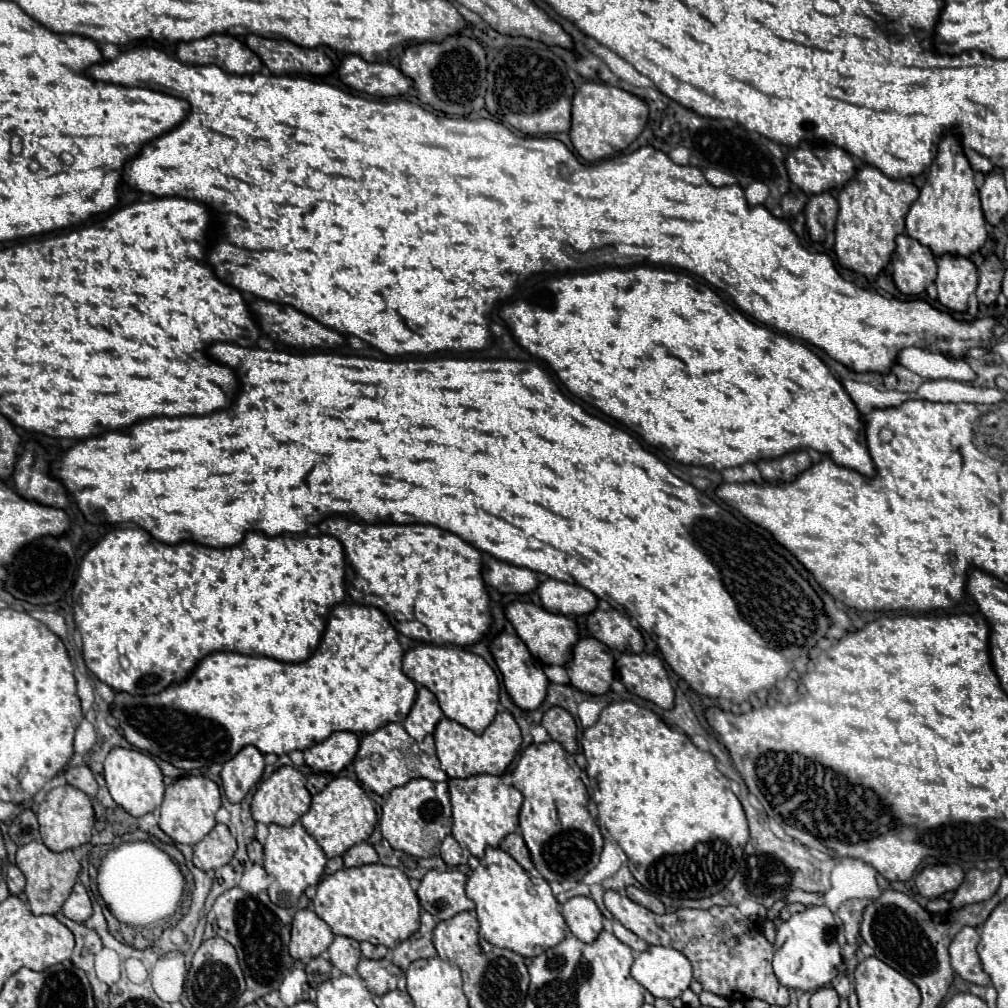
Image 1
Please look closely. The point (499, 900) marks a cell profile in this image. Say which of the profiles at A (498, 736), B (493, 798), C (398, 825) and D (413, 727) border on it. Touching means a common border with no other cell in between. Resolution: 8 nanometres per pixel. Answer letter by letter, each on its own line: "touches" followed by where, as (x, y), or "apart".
A: apart
B: touches (490, 847)
C: apart
D: apart

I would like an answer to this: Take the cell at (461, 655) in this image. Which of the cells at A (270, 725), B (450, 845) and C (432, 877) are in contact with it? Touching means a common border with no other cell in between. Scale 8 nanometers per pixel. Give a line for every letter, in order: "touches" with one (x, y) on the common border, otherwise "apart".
A: touches (402, 670)
B: apart
C: apart

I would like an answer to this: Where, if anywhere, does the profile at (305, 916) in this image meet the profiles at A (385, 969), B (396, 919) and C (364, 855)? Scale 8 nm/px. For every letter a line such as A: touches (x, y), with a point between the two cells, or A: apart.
A: apart
B: touches (322, 919)
C: apart

